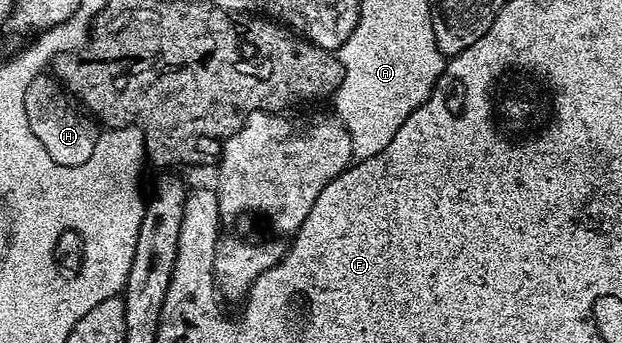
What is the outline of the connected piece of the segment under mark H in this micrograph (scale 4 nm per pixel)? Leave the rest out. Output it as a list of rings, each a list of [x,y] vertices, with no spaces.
[[[47,73],[38,75],[29,85],[25,93],[25,117],[37,141],[45,145],[45,153],[64,165],[84,163],[93,153],[101,134],[96,120],[77,106],[76,100],[63,90],[58,79]]]

